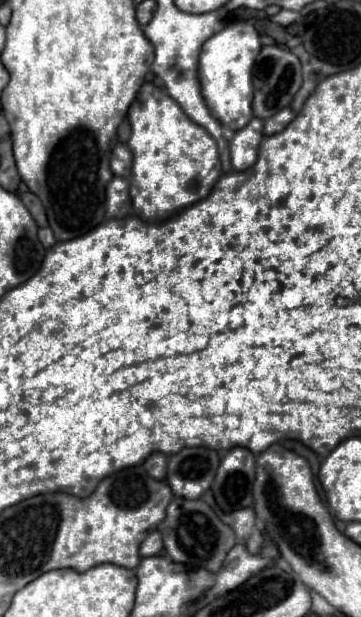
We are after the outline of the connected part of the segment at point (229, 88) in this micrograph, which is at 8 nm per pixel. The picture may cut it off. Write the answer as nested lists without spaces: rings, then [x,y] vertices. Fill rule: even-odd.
[[[234,21],[220,33],[212,35],[200,53],[200,83],[202,95],[212,111],[212,115],[226,127],[238,131],[242,129],[252,115],[252,65],[262,49],[258,31],[246,21]]]

